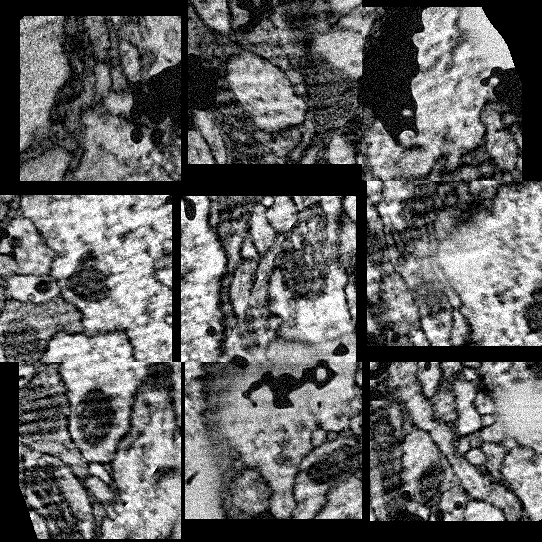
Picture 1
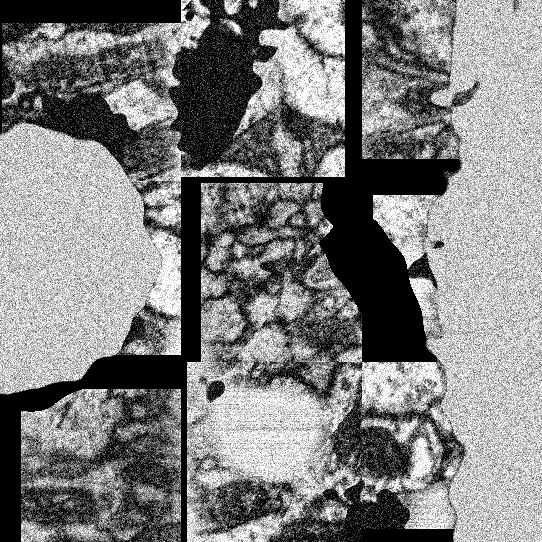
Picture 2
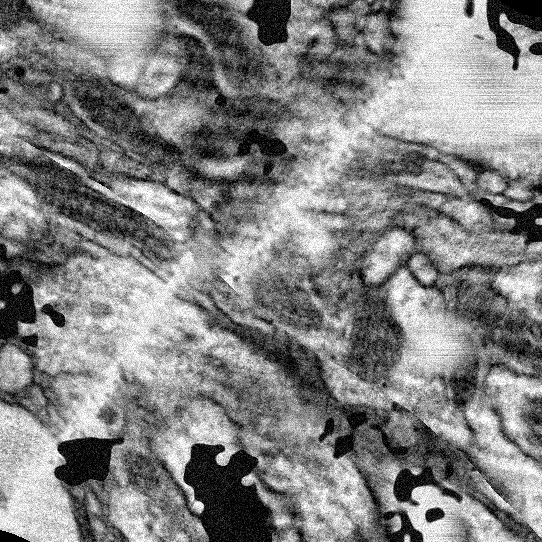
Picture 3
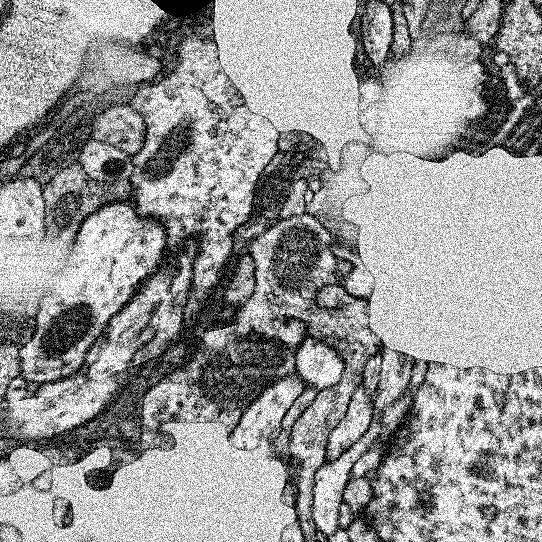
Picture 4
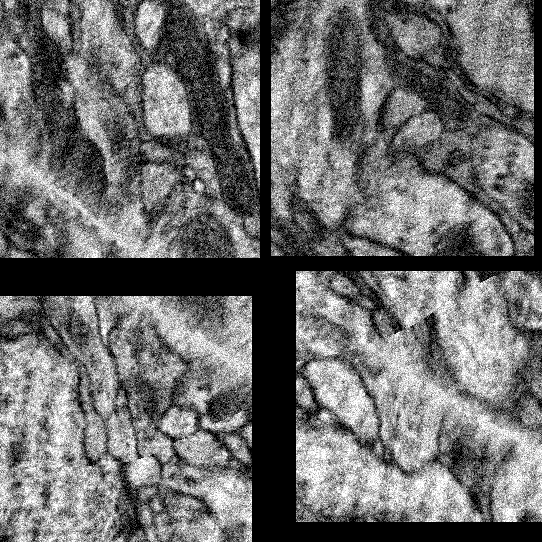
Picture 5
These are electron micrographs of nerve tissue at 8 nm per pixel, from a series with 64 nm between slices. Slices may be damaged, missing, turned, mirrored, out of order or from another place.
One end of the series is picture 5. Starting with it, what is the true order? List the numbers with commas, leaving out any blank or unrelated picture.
5, 2, 4, 3, 1

